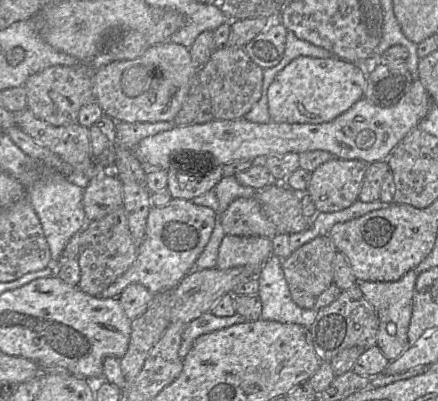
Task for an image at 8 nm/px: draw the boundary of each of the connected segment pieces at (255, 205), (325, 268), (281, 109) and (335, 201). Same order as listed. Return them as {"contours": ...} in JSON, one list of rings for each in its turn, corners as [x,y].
{"contours":[[[[255,196],[238,198],[219,215],[225,235],[260,236],[273,239],[277,234],[274,224],[265,216]]],[[[328,235],[319,236],[302,245],[282,261],[292,300],[303,309],[312,309],[319,295],[333,284],[333,260],[337,249]]],[[[300,56],[277,74],[268,88],[268,111],[272,122],[320,124],[333,121],[365,95],[367,71],[336,58]]],[[[332,158],[311,173],[307,194],[318,213],[332,213],[358,200],[368,164]]]]}

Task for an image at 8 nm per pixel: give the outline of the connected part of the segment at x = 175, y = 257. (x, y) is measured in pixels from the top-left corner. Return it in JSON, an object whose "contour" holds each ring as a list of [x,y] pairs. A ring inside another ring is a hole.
{"contour":[[[172,198],[163,207],[152,206],[146,232],[137,256],[129,269],[103,290],[98,297],[117,298],[130,284],[139,283],[151,293],[174,290],[180,281],[195,268],[195,263],[207,245],[216,223],[216,212],[191,200]]]}

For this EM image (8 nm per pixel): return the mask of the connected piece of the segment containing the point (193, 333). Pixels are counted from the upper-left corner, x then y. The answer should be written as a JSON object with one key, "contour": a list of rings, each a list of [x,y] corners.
{"contour":[[[210,311],[203,313],[186,325],[178,352],[180,358],[185,358],[199,336],[245,321],[247,320],[238,313],[226,317],[215,316]]]}

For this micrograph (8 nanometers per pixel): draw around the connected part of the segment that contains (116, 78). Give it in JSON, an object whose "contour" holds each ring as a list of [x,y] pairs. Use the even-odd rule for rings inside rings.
{"contour":[[[170,42],[156,44],[136,59],[114,61],[93,69],[94,101],[114,121],[172,122],[183,106],[197,72],[188,48]]]}

